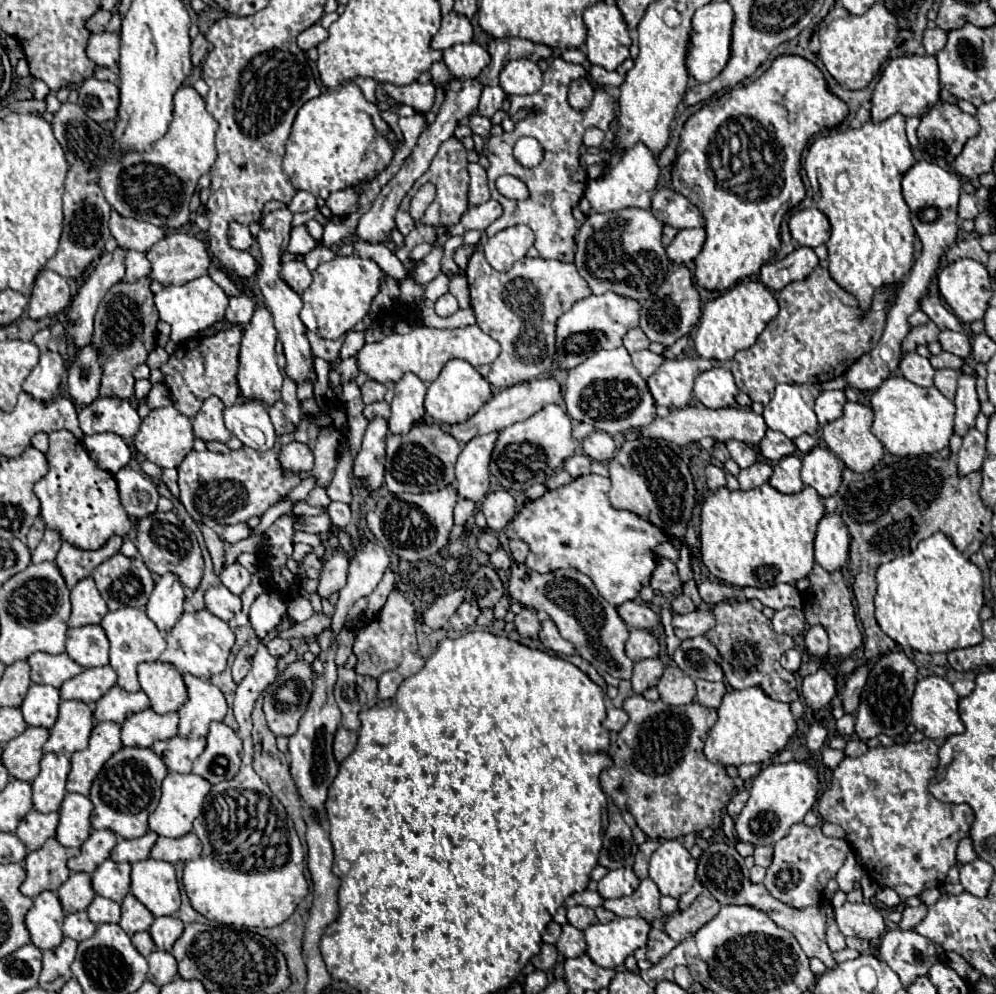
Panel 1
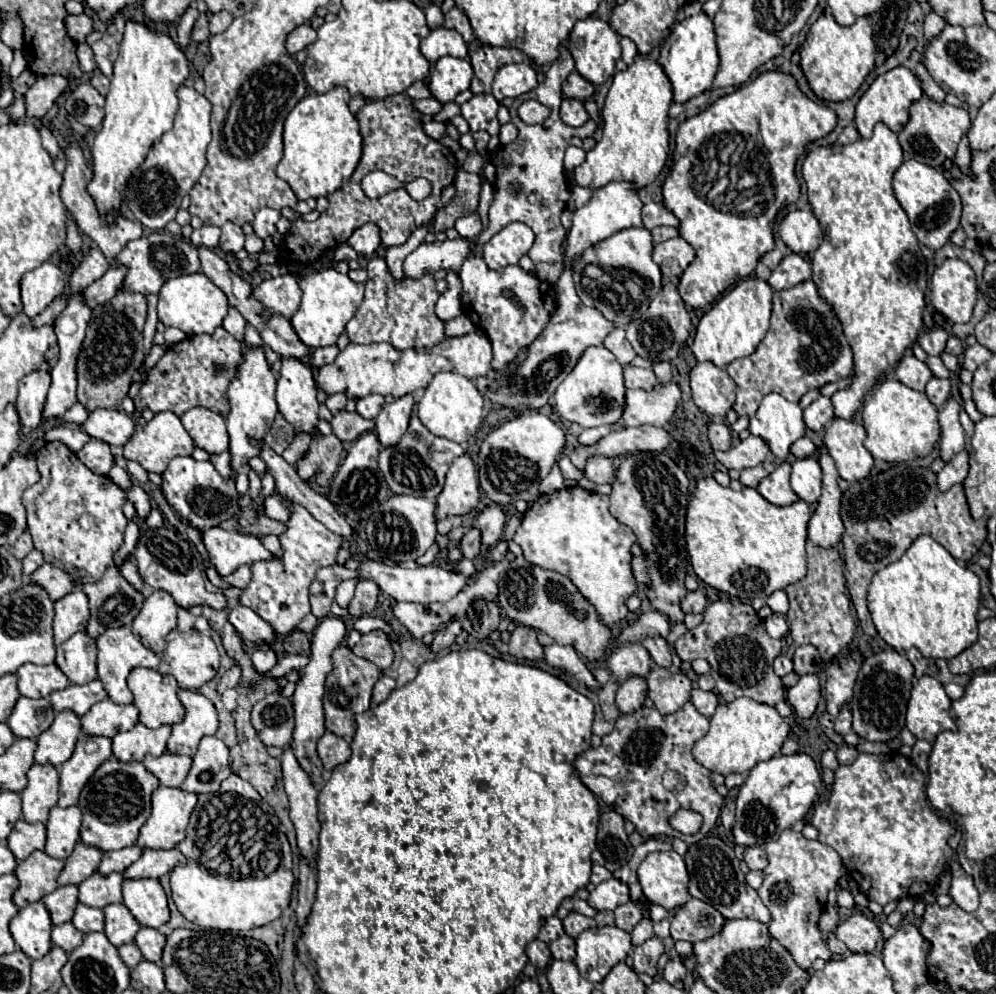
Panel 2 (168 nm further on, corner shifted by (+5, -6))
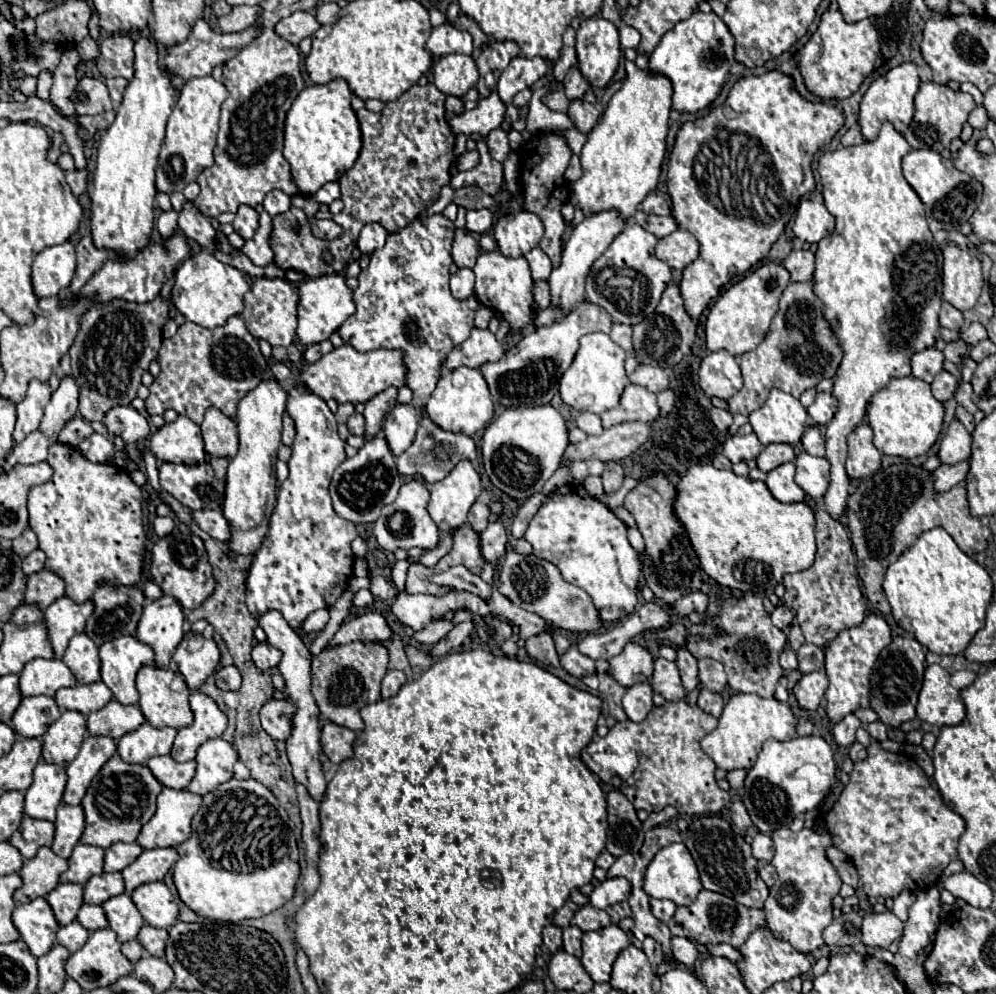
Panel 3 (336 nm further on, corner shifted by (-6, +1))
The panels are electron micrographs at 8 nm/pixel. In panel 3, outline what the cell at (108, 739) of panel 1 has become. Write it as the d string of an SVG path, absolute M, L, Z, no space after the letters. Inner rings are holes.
M89 735L77 757L67 767L67 787L63 795L63 803L79 805L89 783L99 773L99 769L115 755L117 747L111 737L95 737Z

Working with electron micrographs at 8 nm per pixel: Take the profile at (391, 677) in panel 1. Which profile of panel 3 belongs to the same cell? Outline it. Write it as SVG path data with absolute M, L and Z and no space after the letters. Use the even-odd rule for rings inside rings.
M387 671L387 675L383 677L381 682L381 696L383 699L389 699L389 697L393 697L399 689L401 689L401 685L407 681L407 677L405 677L405 673L403 671Z

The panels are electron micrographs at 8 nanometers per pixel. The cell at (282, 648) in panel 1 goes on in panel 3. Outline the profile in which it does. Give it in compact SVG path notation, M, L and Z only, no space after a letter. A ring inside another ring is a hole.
M257 643L257 645L253 647L251 657L253 657L253 663L257 665L257 669L267 671L267 669L277 667L277 663L279 663L279 659L281 659L281 653L279 653L275 647L271 647L269 643Z

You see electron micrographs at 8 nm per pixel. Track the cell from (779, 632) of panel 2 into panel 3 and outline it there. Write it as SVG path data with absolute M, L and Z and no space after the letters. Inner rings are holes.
M779 603L773 613L771 613L771 621L775 627L779 627L781 631L787 631L791 627L791 621L793 621L793 611L787 609L783 603Z

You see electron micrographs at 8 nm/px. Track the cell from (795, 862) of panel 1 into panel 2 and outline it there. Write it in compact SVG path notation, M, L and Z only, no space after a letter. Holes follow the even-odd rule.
M788 828L778 840L766 844L768 866L764 868L764 882L758 888L762 902L772 912L772 924L768 926L770 936L776 938L794 956L796 964L804 970L812 966L816 958L832 960L832 952L822 944L818 932L818 918L826 904L828 892L838 884L840 876L846 874L838 852L818 840L806 840L800 832Z

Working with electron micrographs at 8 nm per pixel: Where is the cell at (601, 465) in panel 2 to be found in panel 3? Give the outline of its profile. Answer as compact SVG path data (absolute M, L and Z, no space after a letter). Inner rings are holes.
M607 461L601 479L603 479L603 489L605 489L607 495L613 493L613 491L617 491L623 485L623 479L625 479L623 467L619 463L615 463L615 461Z

